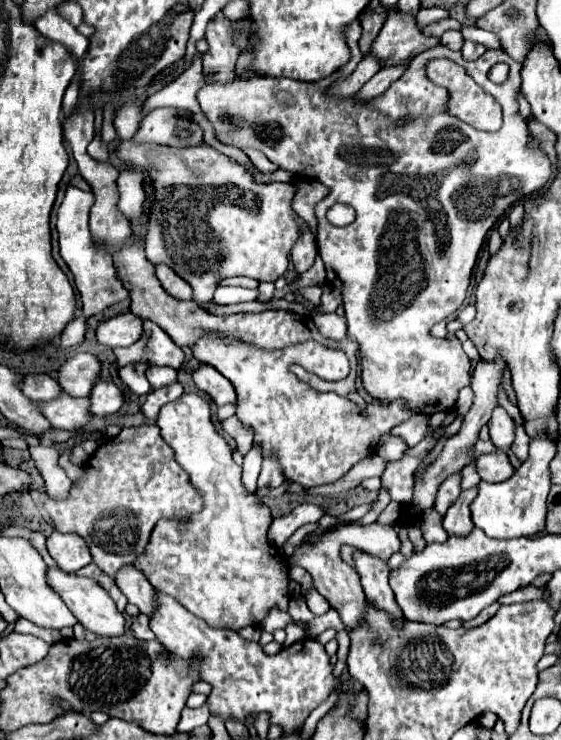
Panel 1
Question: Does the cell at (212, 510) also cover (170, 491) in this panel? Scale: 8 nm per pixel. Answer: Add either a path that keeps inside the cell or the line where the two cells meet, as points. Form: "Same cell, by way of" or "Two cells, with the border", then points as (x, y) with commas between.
Two cells, with the border (164, 519), (183, 522), (189, 519), (191, 515), (198, 513), (203, 506), (199, 492), (190, 482), (189, 474), (180, 466)

